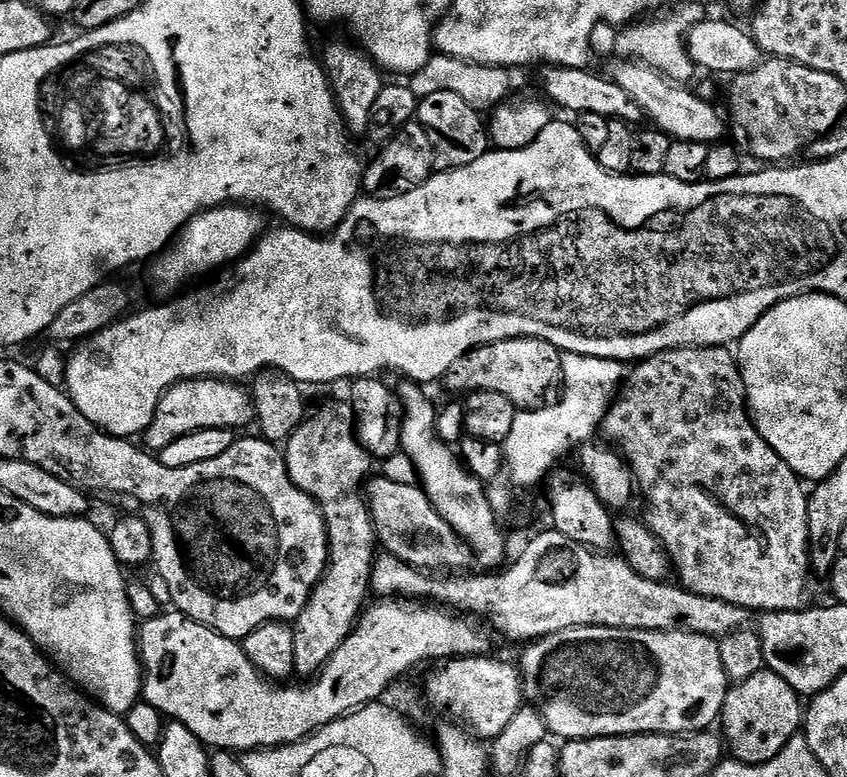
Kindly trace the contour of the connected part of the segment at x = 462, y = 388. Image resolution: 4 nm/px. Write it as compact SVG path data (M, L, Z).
M514 338L487 344L466 353L449 370L446 377L452 392L493 392L506 394L517 409L544 408L559 400L564 383L562 353L550 342L538 338Z

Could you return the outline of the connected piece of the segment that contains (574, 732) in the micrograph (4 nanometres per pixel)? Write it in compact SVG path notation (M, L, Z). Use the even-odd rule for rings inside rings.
M571 628L529 643L525 648L528 649L521 654L520 660L518 659L523 695L532 702L540 699L538 708L548 724L549 733L553 737L561 736L561 741L564 742L589 740L595 736L637 736L640 732L670 732L673 734L702 732L711 729L715 725L712 723L717 723L720 720L720 712L724 709L726 694L730 687L726 670L722 670L719 639L693 632L654 632L649 634L646 630L630 630L629 628Z

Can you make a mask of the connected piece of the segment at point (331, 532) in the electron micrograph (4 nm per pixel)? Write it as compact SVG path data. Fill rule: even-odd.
M332 400L321 408L311 409L304 420L294 430L294 434L286 442L283 449L284 461L288 467L290 478L298 490L302 490L320 508L324 515L324 525L328 531L328 569L324 571L324 579L316 585L312 596L306 602L306 610L294 621L294 666L301 677L315 677L334 658L334 650L342 646L344 639L352 633L362 613L365 611L364 599L370 596L372 586L372 565L378 555L376 525L372 522L372 510L368 507L365 484L373 475L374 457L360 445L356 436L356 416L352 412L351 403Z

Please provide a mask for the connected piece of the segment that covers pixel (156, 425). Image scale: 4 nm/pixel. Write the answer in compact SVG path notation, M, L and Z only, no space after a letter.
M201 378L185 380L183 384L176 384L164 393L158 402L154 418L148 429L142 433L143 443L147 451L159 454L163 448L170 446L178 438L186 434L194 434L198 430L211 428L231 428L241 430L253 423L252 398L247 387L231 380L213 380Z

